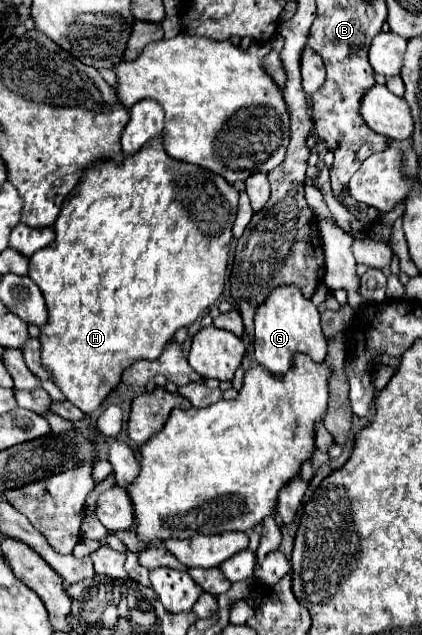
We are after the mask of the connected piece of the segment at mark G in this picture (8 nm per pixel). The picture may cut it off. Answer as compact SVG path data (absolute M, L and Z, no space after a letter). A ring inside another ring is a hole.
M280 286L276 288L268 300L256 310L254 316L254 352L260 366L270 370L272 374L282 376L292 368L292 356L296 352L308 354L314 362L324 362L326 356L326 336L320 328L320 312L318 308L306 300L296 286Z

